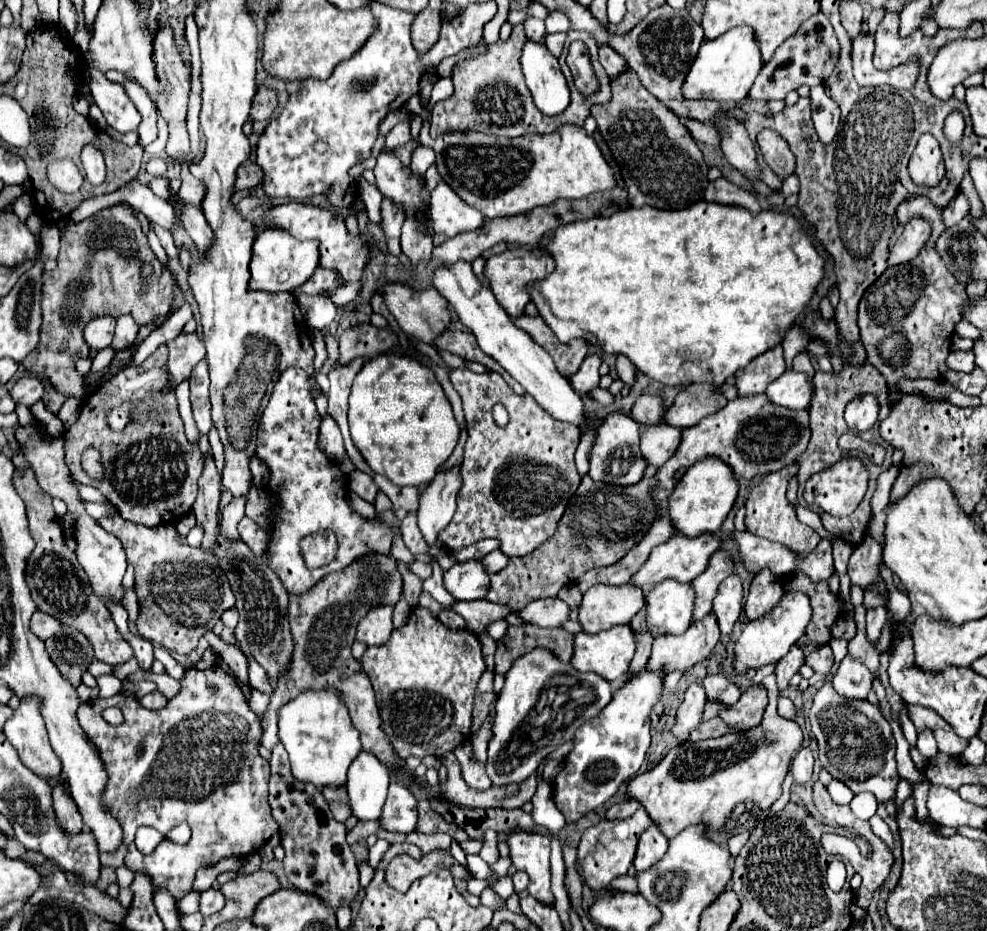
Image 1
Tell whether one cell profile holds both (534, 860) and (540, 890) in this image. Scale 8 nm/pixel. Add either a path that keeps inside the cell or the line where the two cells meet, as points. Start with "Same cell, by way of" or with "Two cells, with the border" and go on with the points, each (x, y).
Same cell, by way of (538, 875)

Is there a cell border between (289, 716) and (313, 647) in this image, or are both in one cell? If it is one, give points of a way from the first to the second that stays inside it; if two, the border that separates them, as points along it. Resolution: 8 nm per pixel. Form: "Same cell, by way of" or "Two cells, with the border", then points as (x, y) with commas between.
Two cells, with the border (279, 741), (279, 711), (282, 709), (282, 706), (285, 706), (290, 700), (297, 698), (300, 692), (304, 690), (333, 686), (339, 690), (349, 712)

